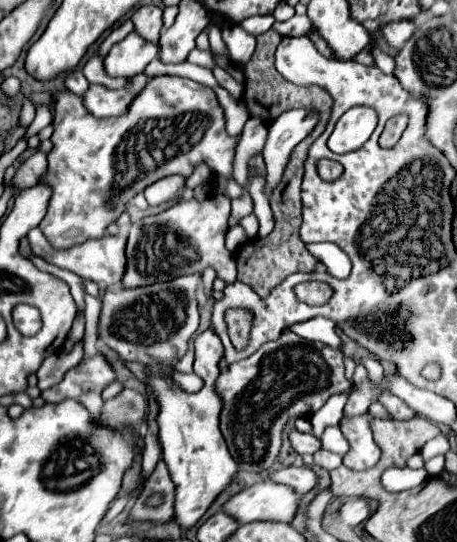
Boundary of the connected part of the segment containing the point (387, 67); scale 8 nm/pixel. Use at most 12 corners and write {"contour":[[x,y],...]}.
{"contour":[[372,41],[374,61],[384,73],[394,75],[394,59]]}

